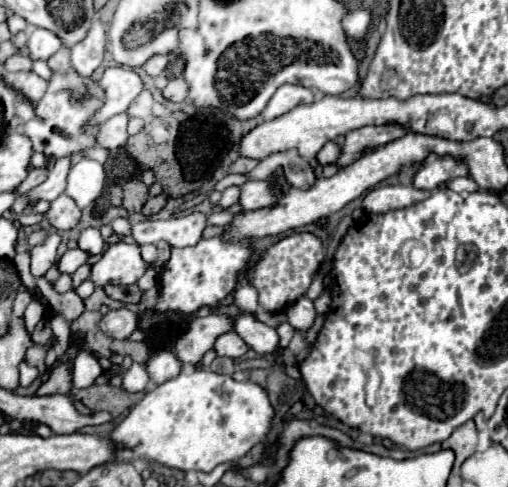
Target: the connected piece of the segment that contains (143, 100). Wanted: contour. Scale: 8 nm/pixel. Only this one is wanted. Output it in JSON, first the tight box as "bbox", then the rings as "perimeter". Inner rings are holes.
{"bbox":[127,92,151,118],"perimeter":[[[143,92],[127,110],[129,116],[141,116],[141,118],[147,118],[149,116],[149,106],[151,106],[151,100],[149,100],[149,92]]]}

